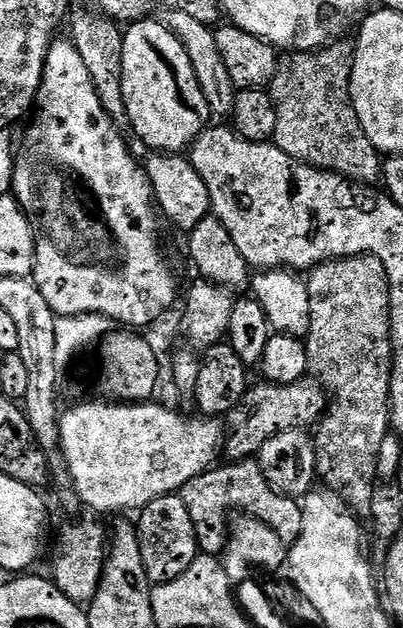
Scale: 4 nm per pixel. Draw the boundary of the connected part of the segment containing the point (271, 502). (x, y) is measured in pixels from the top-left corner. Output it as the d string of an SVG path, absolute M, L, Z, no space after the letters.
M257 460L232 461L223 466L223 469L214 467L201 473L180 490L184 507L188 507L188 515L192 515L192 527L196 527L199 550L206 555L218 555L225 550L228 540L226 509L242 509L238 511L272 527L272 531L276 531L282 541L297 541L304 527L301 504L293 497L277 493L268 483L268 479L264 479Z

